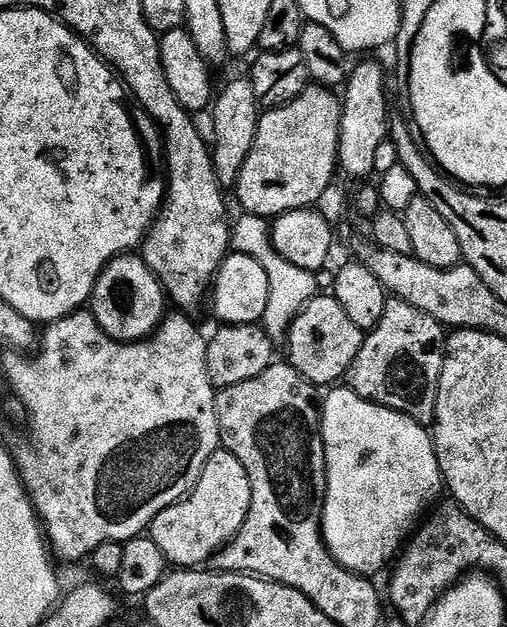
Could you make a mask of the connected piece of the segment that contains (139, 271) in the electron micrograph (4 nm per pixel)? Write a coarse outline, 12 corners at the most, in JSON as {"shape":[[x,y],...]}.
{"shape":[[142,257],[103,269],[89,310],[118,342],[141,342],[169,299]]}

